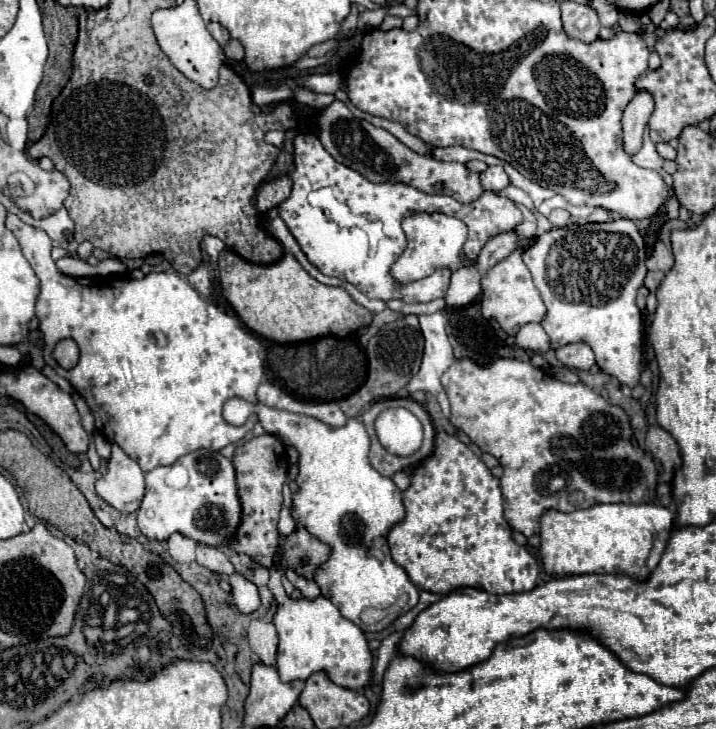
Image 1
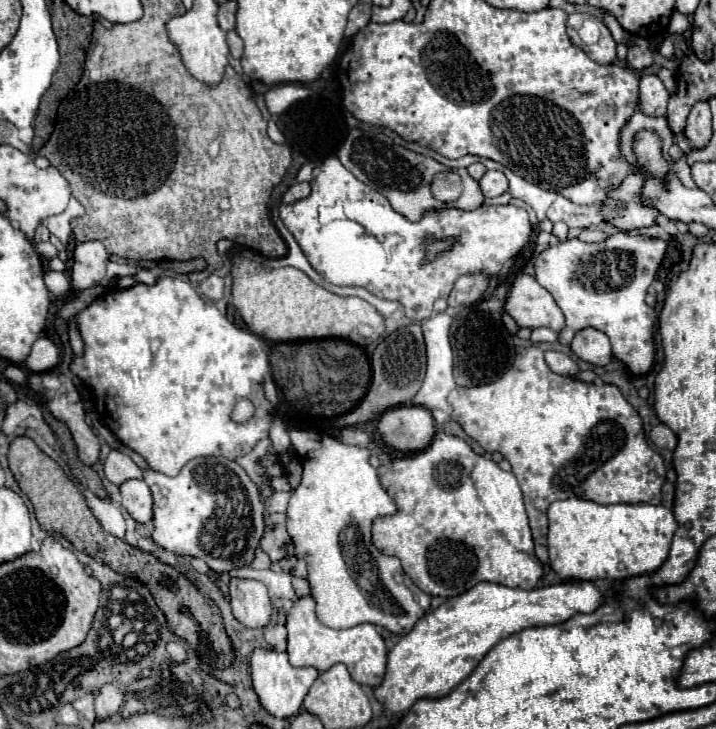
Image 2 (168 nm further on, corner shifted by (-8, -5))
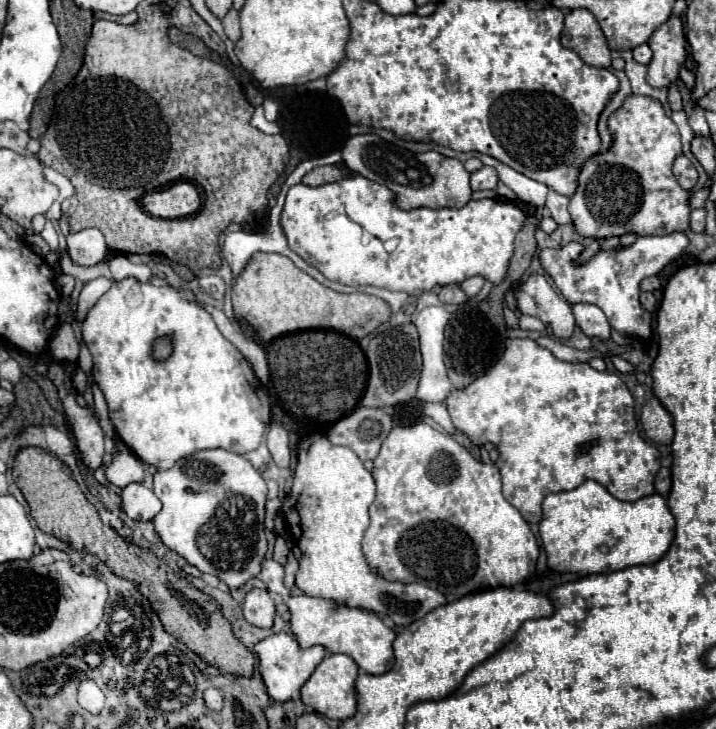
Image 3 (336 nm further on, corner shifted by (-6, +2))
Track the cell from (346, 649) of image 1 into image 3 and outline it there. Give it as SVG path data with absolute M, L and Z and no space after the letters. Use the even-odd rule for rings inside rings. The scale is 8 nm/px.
M307 594L291 596L287 606L291 612L291 632L299 638L301 646L321 644L331 652L343 652L351 656L357 666L369 674L383 674L393 668L393 640L397 634L395 630L387 628L375 612L363 608L337 606L335 600L315 598Z

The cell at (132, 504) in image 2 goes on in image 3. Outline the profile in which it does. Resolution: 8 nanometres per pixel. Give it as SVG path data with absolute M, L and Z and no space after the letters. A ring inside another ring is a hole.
M129 484L123 488L123 510L133 520L153 520L161 510L159 498L145 484Z

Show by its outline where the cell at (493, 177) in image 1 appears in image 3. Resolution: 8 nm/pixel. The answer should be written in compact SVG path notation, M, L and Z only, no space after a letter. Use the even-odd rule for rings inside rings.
M483 166L481 170L471 174L471 190L495 190L497 188L497 174L495 168L491 166Z

